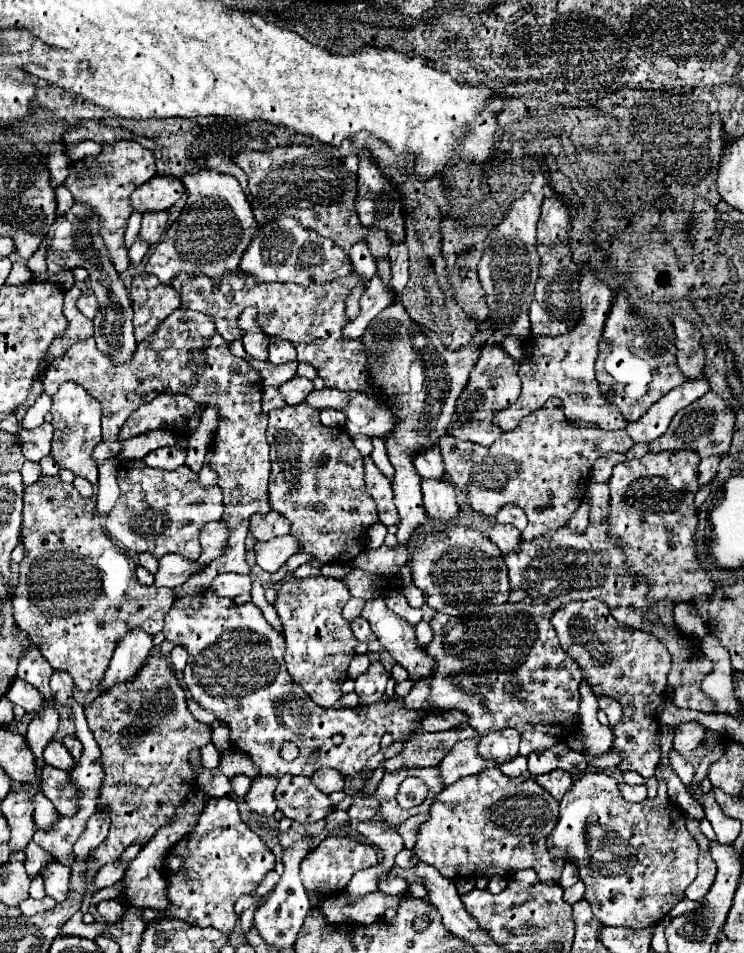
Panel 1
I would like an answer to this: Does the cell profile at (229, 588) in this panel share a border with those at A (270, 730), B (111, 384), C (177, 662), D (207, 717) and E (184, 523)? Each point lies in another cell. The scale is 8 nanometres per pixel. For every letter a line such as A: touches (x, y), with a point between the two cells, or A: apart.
A: touches (220, 595)
B: touches (227, 573)
C: apart
D: apart
E: apart

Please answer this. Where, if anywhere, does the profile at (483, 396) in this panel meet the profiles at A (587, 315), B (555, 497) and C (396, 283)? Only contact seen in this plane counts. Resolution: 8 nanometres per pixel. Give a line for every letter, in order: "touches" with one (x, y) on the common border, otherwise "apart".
A: touches (518, 394)
B: apart
C: apart

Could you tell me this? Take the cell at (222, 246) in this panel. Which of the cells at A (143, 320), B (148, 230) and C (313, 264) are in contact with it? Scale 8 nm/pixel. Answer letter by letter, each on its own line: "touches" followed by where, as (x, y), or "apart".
A: touches (157, 278)
B: touches (159, 240)
C: touches (245, 250)

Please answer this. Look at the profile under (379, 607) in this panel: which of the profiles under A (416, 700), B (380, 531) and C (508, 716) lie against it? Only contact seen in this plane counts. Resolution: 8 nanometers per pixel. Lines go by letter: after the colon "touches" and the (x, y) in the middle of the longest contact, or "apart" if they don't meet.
A: touches (420, 679)
B: apart
C: touches (433, 659)

